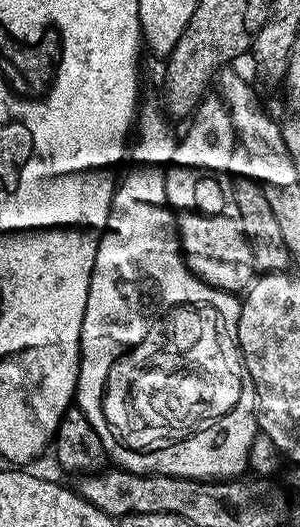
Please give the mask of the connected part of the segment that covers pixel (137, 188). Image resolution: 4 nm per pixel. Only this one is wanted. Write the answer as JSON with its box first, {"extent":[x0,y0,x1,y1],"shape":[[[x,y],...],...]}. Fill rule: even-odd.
{"extent":[75,100,259,481],"shape":[[[142,100],[139,105],[139,116],[136,118],[135,125],[139,130],[141,128],[141,138],[137,141],[137,146],[132,146],[131,157],[134,157],[139,164],[133,169],[133,181],[116,182],[113,198],[111,199],[111,211],[107,215],[107,223],[105,229],[101,232],[99,239],[99,247],[95,255],[95,263],[91,271],[91,283],[87,291],[87,311],[83,315],[83,331],[81,332],[81,362],[79,363],[79,379],[77,380],[77,396],[75,398],[76,408],[87,415],[87,419],[91,423],[91,427],[95,427],[95,431],[99,431],[99,439],[103,439],[103,447],[106,454],[110,458],[113,457],[118,466],[123,469],[128,469],[131,473],[158,473],[159,475],[171,475],[172,477],[190,477],[196,481],[212,481],[214,479],[237,479],[248,470],[249,467],[249,448],[255,439],[255,435],[259,432],[257,427],[257,414],[253,412],[248,404],[243,404],[239,407],[239,411],[231,409],[231,416],[227,417],[225,409],[221,409],[221,405],[217,407],[219,401],[215,401],[213,395],[189,395],[183,389],[183,383],[195,383],[205,379],[203,375],[207,375],[207,379],[211,379],[213,369],[217,369],[217,351],[215,345],[203,337],[205,333],[201,333],[199,329],[207,329],[207,327],[239,327],[239,315],[241,314],[241,301],[234,294],[225,293],[222,289],[211,287],[206,281],[202,281],[190,271],[185,263],[185,258],[182,256],[181,243],[177,232],[177,218],[174,210],[169,207],[167,199],[167,183],[165,182],[166,168],[173,163],[175,155],[175,147],[177,146],[179,137],[175,132],[169,130],[171,124],[170,118],[167,116],[162,102]],[[155,439],[165,439],[169,449],[163,449],[153,445],[151,441]]]}

